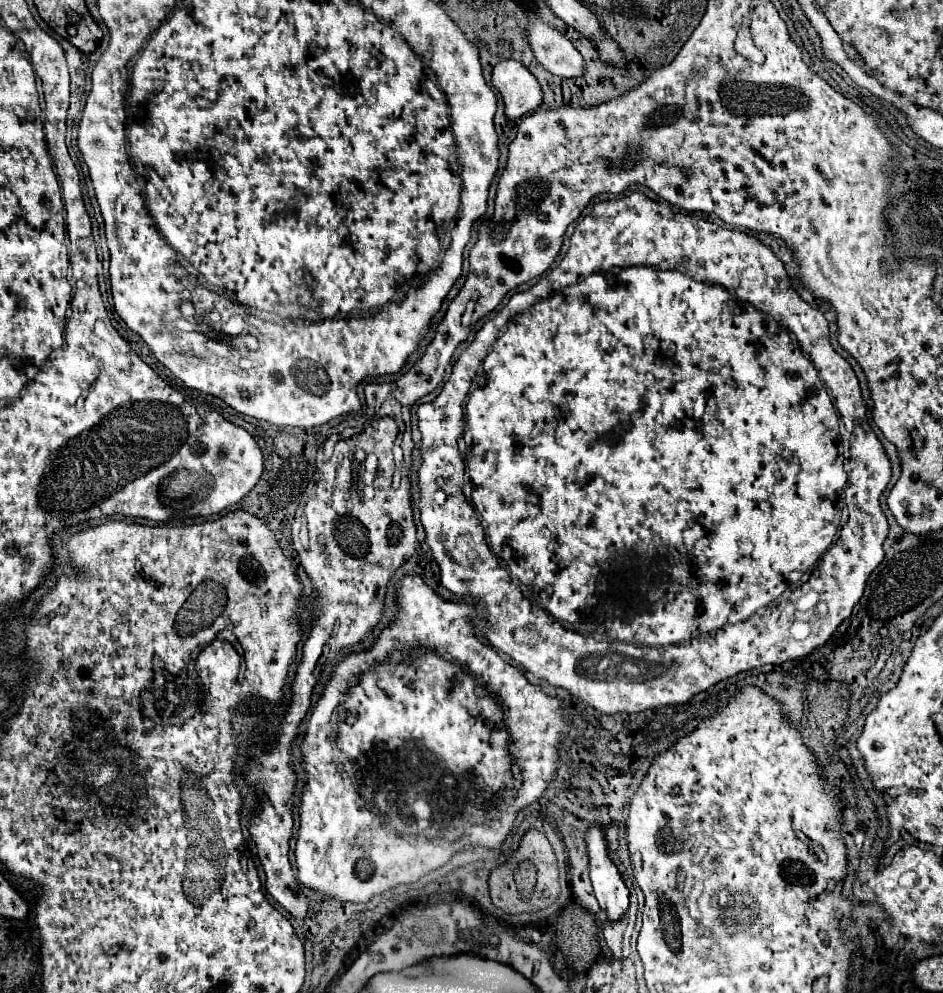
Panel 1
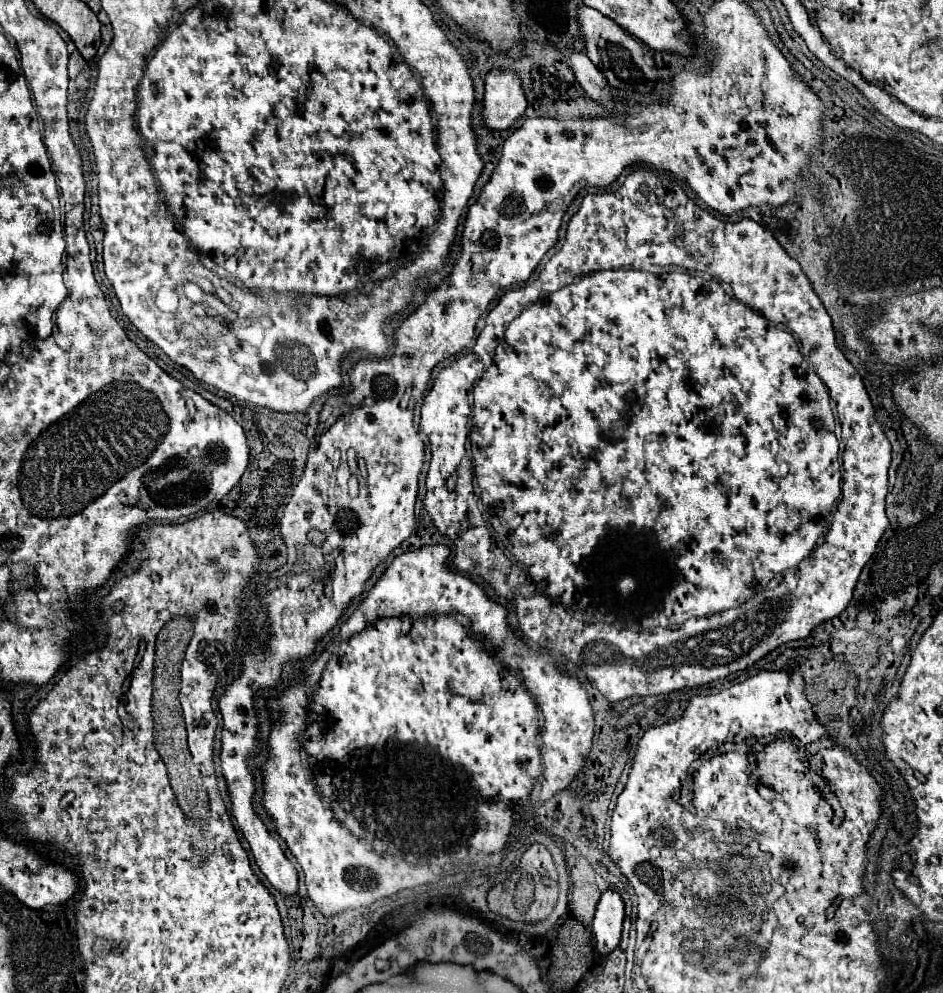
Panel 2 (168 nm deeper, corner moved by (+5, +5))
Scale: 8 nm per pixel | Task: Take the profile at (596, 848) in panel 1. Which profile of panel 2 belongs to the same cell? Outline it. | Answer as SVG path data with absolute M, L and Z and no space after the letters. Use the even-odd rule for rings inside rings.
M608 888L602 892L598 900L594 922L592 922L596 948L602 956L610 954L618 946L622 922L624 922L624 900L618 894L618 890Z

